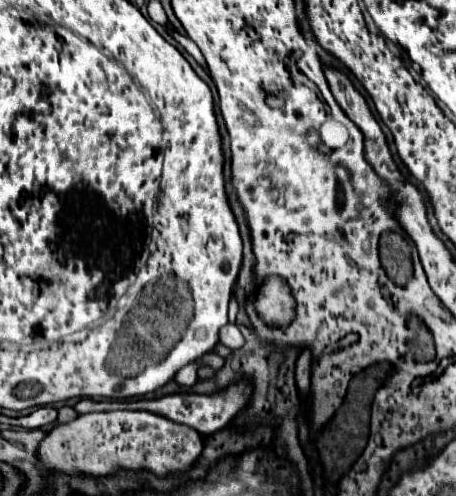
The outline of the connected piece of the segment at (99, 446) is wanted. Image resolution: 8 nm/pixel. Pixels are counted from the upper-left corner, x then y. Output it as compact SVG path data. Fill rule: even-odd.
M149 411L87 413L71 423L57 425L39 445L39 457L47 467L73 473L109 475L119 467L151 469L157 475L185 471L201 453L201 435L187 425L175 423Z

